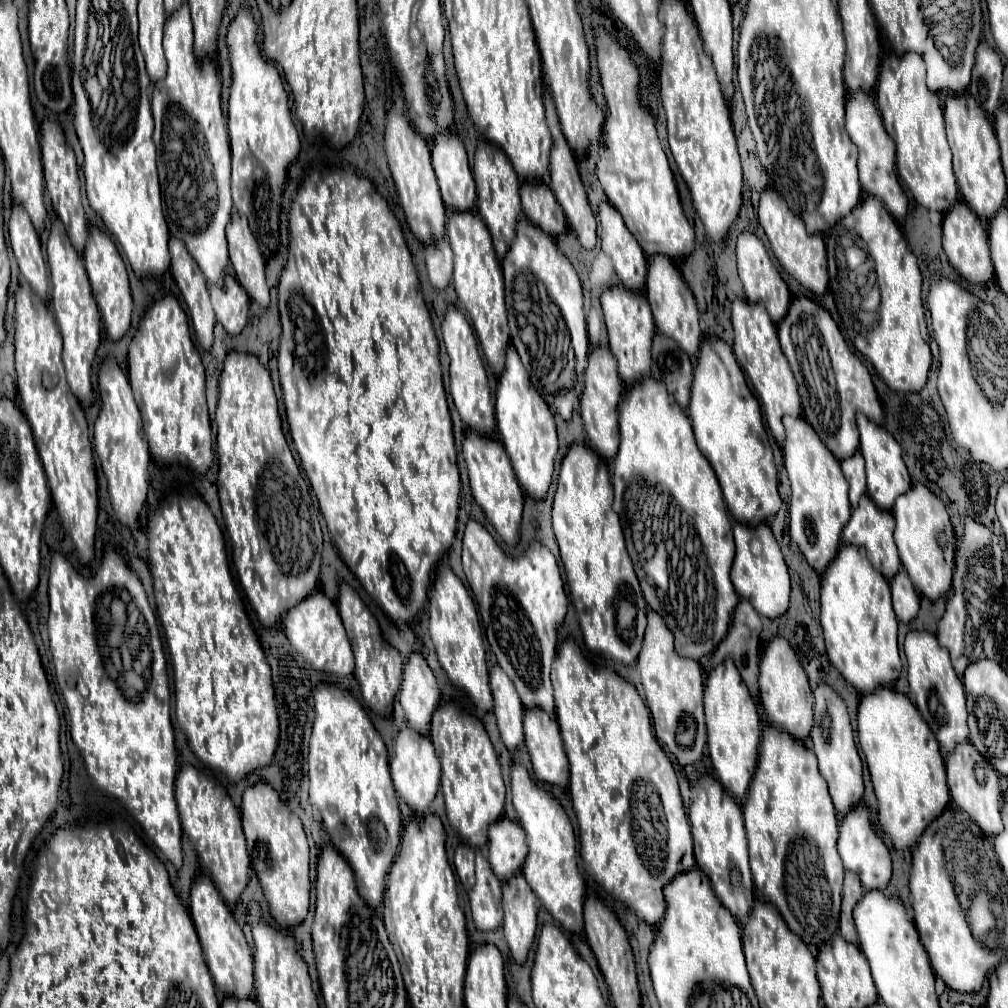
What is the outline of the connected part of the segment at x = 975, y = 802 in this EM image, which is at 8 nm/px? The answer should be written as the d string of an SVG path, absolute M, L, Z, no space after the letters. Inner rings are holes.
M964 741L960 745L956 745L956 749L948 755L946 759L946 773L948 773L948 787L950 787L950 795L954 799L954 803L970 815L970 819L986 833L986 835L998 835L1002 831L1002 819L1000 819L1000 801L1002 801L1002 793L998 787L998 779L1000 775L994 771L994 767L986 761L986 757L970 743ZM976 765L982 765L986 769L986 781L978 783L974 769Z

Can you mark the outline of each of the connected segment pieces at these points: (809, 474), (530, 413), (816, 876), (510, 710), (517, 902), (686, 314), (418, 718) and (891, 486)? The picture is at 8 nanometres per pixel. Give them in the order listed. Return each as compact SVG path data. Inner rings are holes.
M784 417L786 439L782 445L784 467L792 485L790 499L790 537L806 555L814 555L812 567L818 573L824 573L830 561L836 557L840 547L840 535L850 519L850 501L848 501L848 483L840 469L840 461L822 445L818 433L814 433L812 425L804 417ZM804 519L810 519L816 533L816 543L808 543L804 535Z
M512 345L506 351L506 369L496 389L496 421L502 443L512 459L518 483L530 497L544 499L552 483L554 459L558 451L554 415L546 401L542 401L542 395L530 385L530 377L526 377L520 355Z
M764 727L764 737L762 737L762 745L760 745L760 755L758 755L758 767L754 773L754 779L750 783L746 801L744 801L744 821L746 821L746 833L748 833L748 849L750 849L750 869L752 869L752 879L756 889L764 895L766 901L774 903L780 911L780 915L784 917L784 921L788 923L788 927L812 949L822 947L836 931L838 931L838 915L840 915L840 899L842 899L842 875L844 875L844 867L842 861L838 857L836 851L836 841L838 841L838 815L834 809L834 803L830 801L830 793L826 789L826 781L822 781L822 775L818 773L818 763L814 761L814 753L798 739L794 739L790 733L786 733L784 729L778 727Z
M498 663L490 669L489 681L500 737L508 749L516 749L524 741L524 705L514 689L514 683L510 677L506 677L506 673L502 673L502 667Z
M514 873L510 881L502 883L504 893L504 935L510 945L512 957L518 963L524 963L530 951L530 945L536 937L536 911L538 911L538 897L522 873Z
M650 257L648 259L648 277L646 277L646 295L654 313L654 321L660 333L674 339L688 355L696 355L700 349L700 325L698 325L698 307L696 299L678 273L678 269L672 265L668 257Z
M412 653L404 665L404 679L400 687L400 705L406 713L408 725L420 733L426 733L438 701L440 689L432 669L420 653Z
M858 413L856 417L858 429L860 429L860 451L866 459L866 477L868 477L868 495L872 501L880 507L890 511L894 507L894 501L898 495L906 493L912 485L908 469L902 459L902 447L896 443L896 439L884 429L872 423L864 413Z

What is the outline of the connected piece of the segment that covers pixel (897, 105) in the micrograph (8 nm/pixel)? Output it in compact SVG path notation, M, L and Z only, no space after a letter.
M882 55L876 91L888 135L896 143L896 168L914 199L928 211L948 211L958 201L952 151L944 131L944 111L936 93L926 89L926 69L918 55Z

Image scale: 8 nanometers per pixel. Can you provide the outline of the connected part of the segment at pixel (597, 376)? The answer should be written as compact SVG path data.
M592 347L588 355L588 365L584 373L584 393L580 397L580 413L584 421L584 429L588 433L590 447L602 457L612 459L618 453L618 401L622 391L622 381L618 377L618 363L608 347Z

